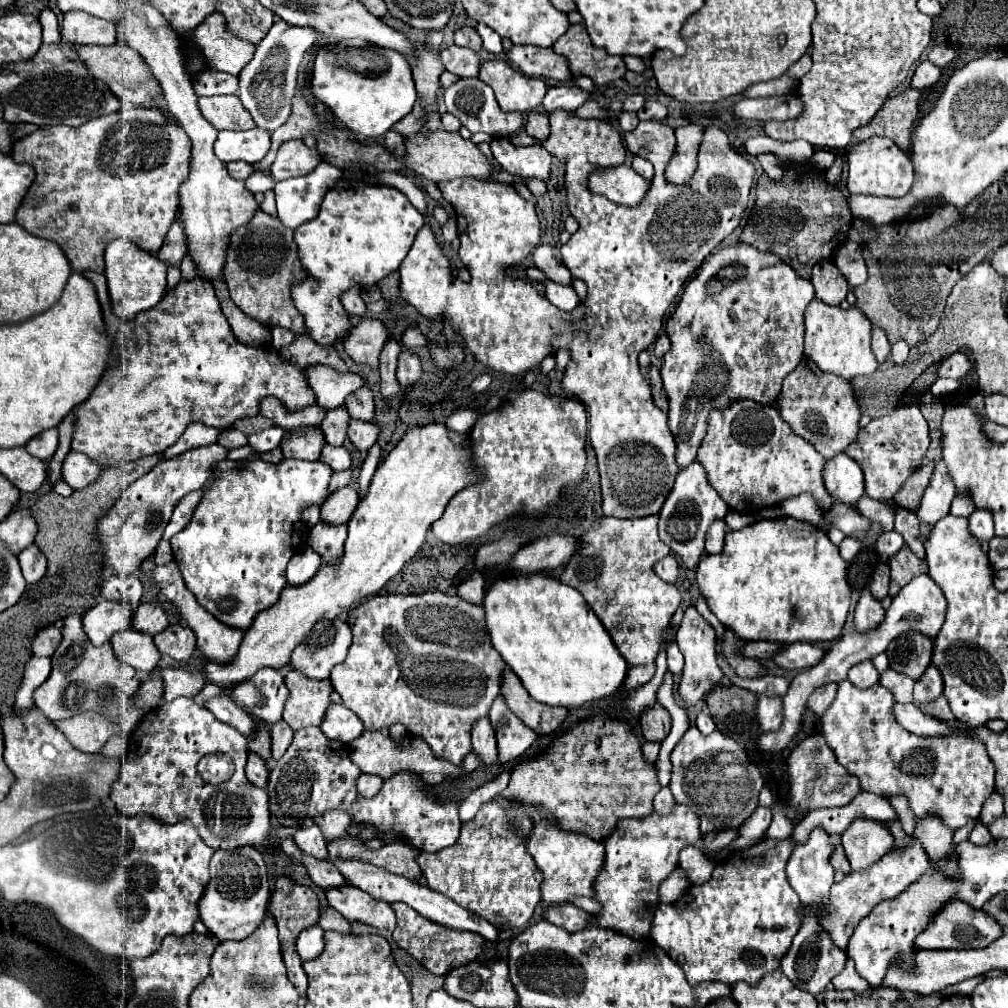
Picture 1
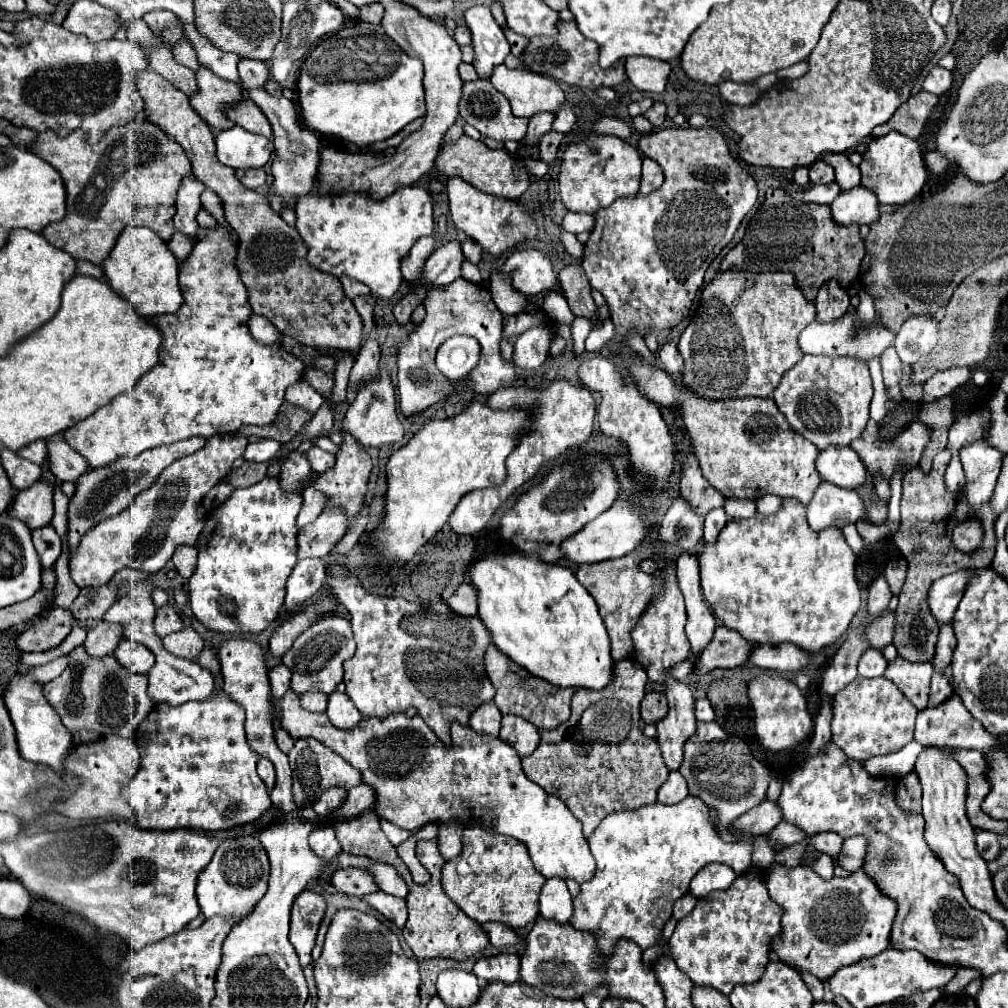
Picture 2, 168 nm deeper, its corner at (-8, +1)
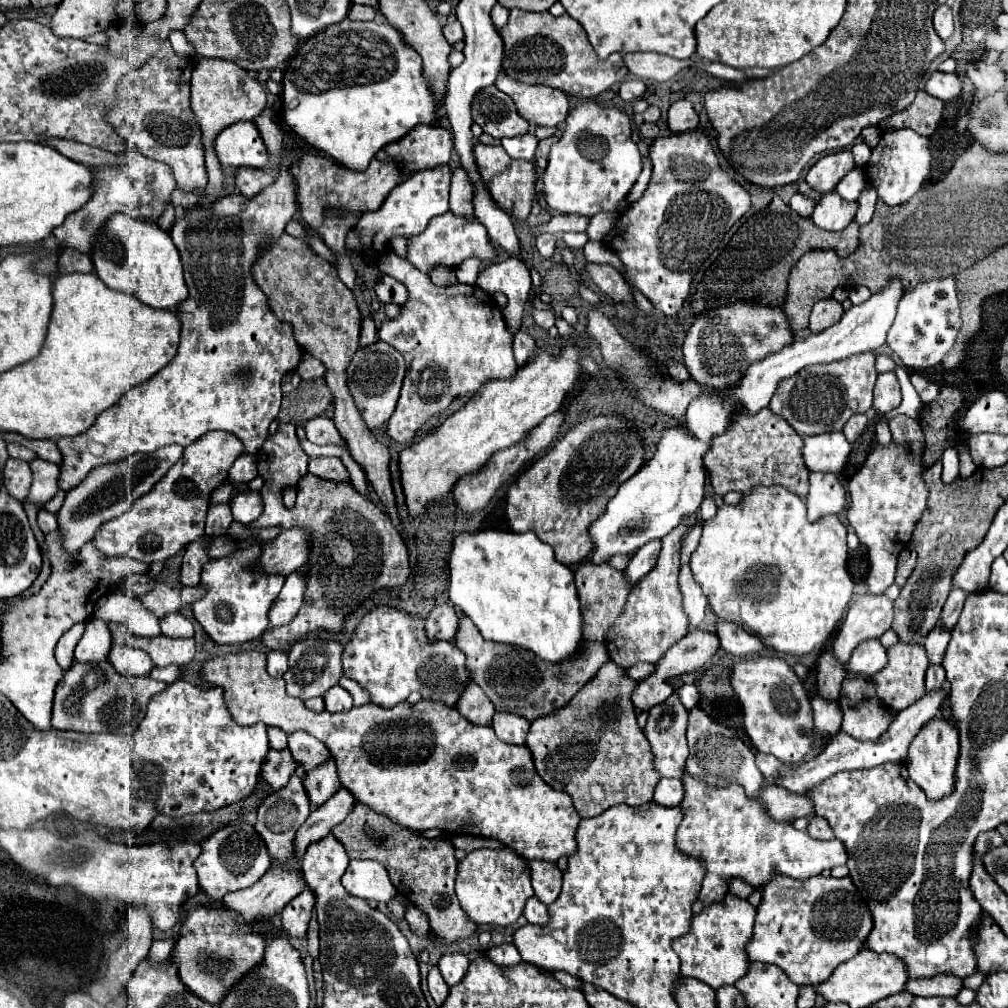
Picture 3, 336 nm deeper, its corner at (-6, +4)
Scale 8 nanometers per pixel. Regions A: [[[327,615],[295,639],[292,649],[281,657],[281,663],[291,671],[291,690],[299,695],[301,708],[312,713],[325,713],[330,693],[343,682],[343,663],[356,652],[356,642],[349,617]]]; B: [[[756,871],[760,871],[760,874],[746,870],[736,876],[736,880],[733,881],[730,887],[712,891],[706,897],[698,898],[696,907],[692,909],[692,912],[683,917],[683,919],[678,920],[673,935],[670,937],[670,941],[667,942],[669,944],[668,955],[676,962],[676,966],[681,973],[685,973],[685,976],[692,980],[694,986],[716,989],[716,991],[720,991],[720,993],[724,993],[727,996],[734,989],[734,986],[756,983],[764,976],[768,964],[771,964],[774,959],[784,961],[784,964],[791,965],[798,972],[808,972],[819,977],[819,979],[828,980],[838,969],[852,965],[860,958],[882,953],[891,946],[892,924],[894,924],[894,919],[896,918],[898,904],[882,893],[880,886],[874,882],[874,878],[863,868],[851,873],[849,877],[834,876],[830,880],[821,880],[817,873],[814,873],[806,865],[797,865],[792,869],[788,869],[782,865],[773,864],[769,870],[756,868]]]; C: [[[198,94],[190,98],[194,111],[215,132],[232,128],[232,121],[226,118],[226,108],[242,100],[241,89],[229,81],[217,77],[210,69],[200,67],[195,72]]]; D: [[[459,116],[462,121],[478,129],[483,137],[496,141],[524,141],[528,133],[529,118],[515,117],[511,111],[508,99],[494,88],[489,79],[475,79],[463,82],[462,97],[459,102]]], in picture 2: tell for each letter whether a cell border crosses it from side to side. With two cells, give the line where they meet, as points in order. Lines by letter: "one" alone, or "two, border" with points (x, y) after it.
A: two, border (328, 695), (317, 690), (307, 690), (299, 696)
B: two, border (767, 870), (767, 891), (782, 910), (781, 932), (772, 942), (776, 958)
C: one
D: one

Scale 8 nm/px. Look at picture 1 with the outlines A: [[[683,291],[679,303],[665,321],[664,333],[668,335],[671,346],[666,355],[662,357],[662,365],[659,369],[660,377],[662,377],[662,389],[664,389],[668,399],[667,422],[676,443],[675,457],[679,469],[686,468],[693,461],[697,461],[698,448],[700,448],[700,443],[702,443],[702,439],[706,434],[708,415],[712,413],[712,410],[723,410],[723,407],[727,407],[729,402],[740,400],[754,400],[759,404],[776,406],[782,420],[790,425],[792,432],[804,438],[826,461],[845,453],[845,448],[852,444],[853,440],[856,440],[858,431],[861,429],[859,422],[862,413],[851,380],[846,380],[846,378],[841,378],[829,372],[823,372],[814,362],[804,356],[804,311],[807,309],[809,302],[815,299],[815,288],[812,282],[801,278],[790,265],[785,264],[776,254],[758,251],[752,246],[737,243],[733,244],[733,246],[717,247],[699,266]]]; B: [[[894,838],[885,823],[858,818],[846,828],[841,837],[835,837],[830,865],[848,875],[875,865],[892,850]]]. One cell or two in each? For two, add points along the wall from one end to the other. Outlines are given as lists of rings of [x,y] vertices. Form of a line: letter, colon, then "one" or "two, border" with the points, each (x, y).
A: two, border (804, 356), (781, 382), (781, 388), (774, 400), (774, 404)
B: two, border (840, 838), (845, 858), (851, 870)

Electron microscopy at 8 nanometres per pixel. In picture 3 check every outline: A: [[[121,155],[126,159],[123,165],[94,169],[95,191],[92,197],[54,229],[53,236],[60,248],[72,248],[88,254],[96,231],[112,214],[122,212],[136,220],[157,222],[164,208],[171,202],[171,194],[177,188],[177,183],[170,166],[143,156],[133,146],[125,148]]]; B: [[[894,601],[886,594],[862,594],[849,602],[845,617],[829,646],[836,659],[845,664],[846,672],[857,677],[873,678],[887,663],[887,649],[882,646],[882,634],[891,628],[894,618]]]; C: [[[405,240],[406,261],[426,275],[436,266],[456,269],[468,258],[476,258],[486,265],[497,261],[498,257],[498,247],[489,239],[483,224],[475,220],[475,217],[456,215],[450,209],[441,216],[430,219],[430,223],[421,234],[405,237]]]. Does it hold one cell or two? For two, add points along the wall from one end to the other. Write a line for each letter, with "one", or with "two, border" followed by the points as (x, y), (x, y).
A: one
B: two, border (879, 639), (871, 638), (862, 641), (851, 652), (846, 664)
C: one

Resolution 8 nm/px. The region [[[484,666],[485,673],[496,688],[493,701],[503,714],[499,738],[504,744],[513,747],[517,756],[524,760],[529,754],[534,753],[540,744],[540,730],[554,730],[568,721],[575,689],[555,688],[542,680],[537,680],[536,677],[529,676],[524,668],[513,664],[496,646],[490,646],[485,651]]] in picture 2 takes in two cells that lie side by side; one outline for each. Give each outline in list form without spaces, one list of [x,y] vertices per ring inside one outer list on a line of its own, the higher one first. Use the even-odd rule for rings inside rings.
[[[490,646],[485,651],[484,666],[485,673],[496,688],[493,701],[502,714],[516,715],[533,723],[540,730],[554,730],[570,718],[571,700],[575,689],[555,688],[542,680],[537,680],[536,677],[529,676],[524,668],[513,664],[496,646]]]
[[[503,714],[499,738],[513,747],[521,760],[534,753],[541,741],[540,729],[536,725],[511,714]]]

